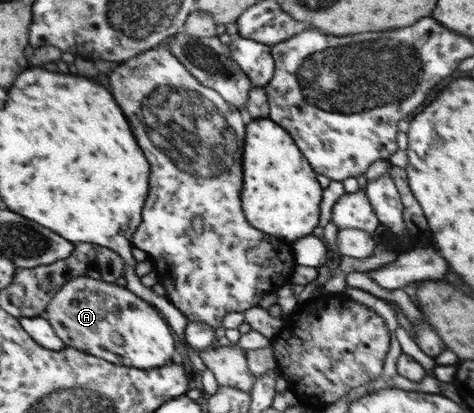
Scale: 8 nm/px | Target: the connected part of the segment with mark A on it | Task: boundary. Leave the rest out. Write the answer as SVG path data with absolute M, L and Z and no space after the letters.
M86 276L74 278L52 298L46 316L67 347L115 365L138 369L160 368L173 361L174 353L180 353L172 329L158 309L128 291L126 286Z

